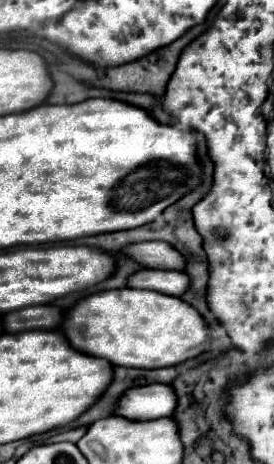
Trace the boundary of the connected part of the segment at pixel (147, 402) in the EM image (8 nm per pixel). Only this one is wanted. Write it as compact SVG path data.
M153 383L143 387L133 387L123 393L119 399L119 407L115 413L127 419L159 419L159 417L171 417L177 407L177 397L171 385Z

